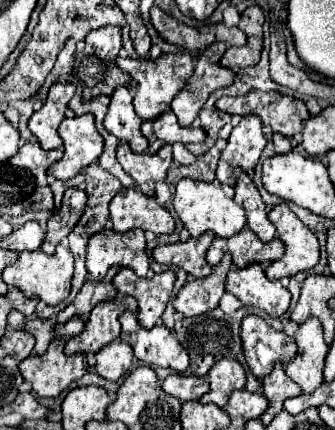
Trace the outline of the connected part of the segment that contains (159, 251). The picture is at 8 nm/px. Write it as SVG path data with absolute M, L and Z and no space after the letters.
M204 232L202 236L188 238L186 242L156 246L152 250L152 258L158 264L178 266L178 268L186 270L188 274L192 274L194 278L204 278L212 272L212 266L208 266L208 262L206 262L206 250L212 244L212 240L214 240L214 234Z

